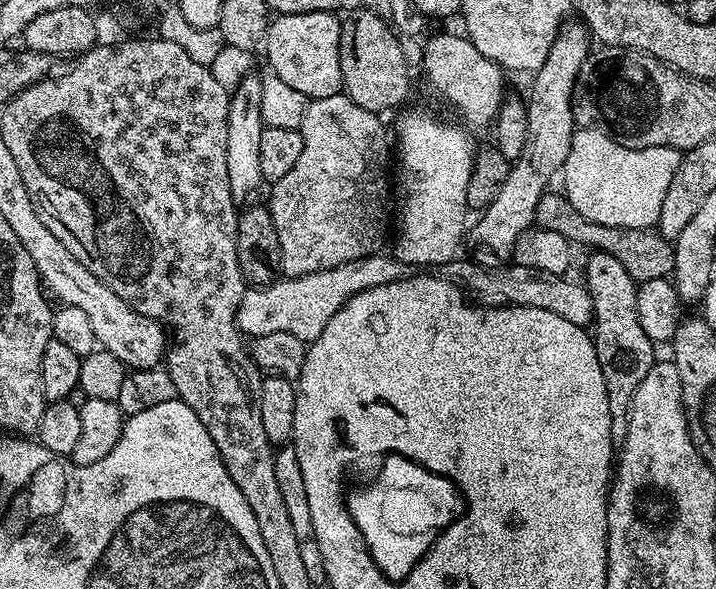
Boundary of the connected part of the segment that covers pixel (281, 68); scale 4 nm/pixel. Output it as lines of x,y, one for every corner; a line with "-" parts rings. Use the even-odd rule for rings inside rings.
331,12
277,15
268,25
262,52
268,55
271,75
298,90
308,100
341,95
344,87
340,61
341,17

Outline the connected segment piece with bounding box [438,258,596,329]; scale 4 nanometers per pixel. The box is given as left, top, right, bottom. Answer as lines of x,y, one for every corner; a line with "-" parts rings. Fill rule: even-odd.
457,258
449,264
440,265
438,272
443,279
456,284
469,301
486,308
498,308
509,304
530,306
550,310
550,314
558,314
558,318
566,318
566,322
574,322
574,326
587,329
595,321
594,302
590,302
590,294
583,283
575,284
567,280
567,275
559,272
543,272
534,266
522,266
509,263
509,268
479,268
472,260

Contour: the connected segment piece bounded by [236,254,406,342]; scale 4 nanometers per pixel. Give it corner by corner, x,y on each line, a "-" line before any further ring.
377,254
334,266
330,270
311,272
305,276
277,278
272,284
248,286
240,309
236,312
236,325
245,337
255,338
262,334
294,334
294,338
311,342
326,330
326,324
347,300
362,290
374,286
386,286
386,282
402,280
406,275
405,265
395,255

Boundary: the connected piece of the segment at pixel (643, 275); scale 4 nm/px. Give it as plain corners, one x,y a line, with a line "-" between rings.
549,190
545,192
544,197
538,202
538,210
536,211
536,224
539,227
550,230
554,234
558,234
562,238
566,238
569,245
576,246
581,244
582,247
588,248
592,252
605,252
610,254
610,258
622,262
622,266
626,270
626,274
630,274
630,278
637,282
645,280
653,280
654,278
671,277
674,270
674,244
673,241
667,240
665,236
661,236
659,231
652,228
623,228
622,226
602,226
598,222
590,222
590,218
582,218
582,214
578,214
578,210
574,210
574,206
568,201
567,196
559,191

